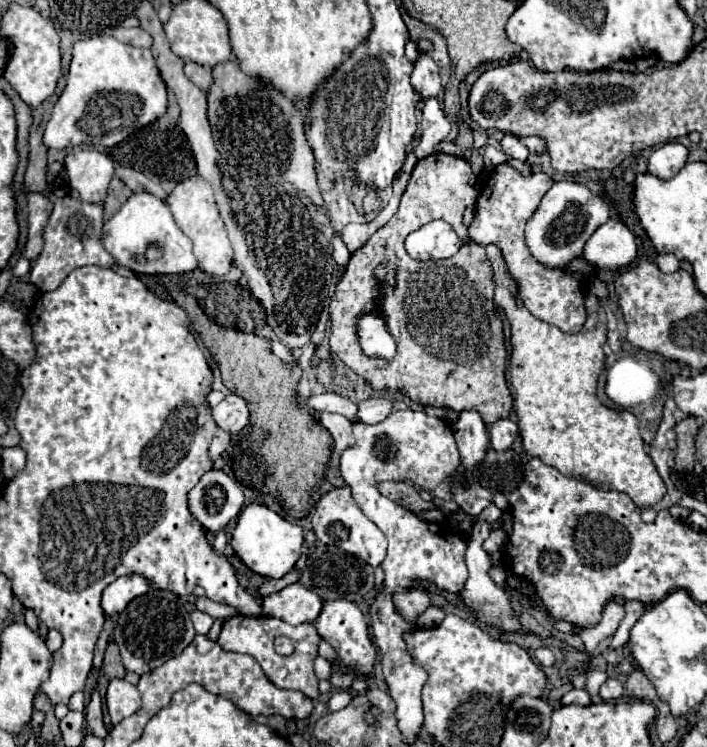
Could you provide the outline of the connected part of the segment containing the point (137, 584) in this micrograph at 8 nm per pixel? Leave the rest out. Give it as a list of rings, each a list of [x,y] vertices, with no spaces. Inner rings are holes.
[[[141,575],[119,577],[117,581],[113,581],[111,585],[105,587],[105,591],[101,595],[101,607],[103,607],[107,617],[117,615],[117,613],[121,613],[125,609],[125,605],[131,599],[147,593],[149,589],[151,589],[149,581],[145,577],[141,577]]]

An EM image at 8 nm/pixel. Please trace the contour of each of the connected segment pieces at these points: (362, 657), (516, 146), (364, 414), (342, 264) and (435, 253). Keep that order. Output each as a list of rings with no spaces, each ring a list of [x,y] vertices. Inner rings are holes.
[[[325,601],[323,603],[323,611],[315,623],[317,633],[335,649],[335,653],[339,655],[339,663],[333,661],[331,667],[331,679],[329,683],[341,691],[347,691],[351,687],[353,681],[359,679],[359,675],[371,675],[373,667],[377,663],[377,649],[369,637],[369,627],[365,621],[365,615],[361,613],[361,609],[351,603],[351,601]],[[341,667],[347,667],[347,673],[341,673]]]
[[[507,133],[505,137],[503,137],[503,141],[501,141],[501,151],[503,153],[507,153],[509,157],[513,157],[513,159],[519,159],[519,161],[527,161],[529,159],[529,149],[519,141],[519,137],[517,135],[513,135],[513,133]]]
[[[387,397],[361,401],[359,409],[357,409],[357,421],[367,423],[367,425],[375,425],[375,423],[383,421],[391,413],[391,407],[393,407],[393,403]]]
[[[335,233],[335,239],[333,239],[333,249],[335,249],[335,261],[337,261],[339,269],[341,269],[341,271],[345,271],[345,267],[347,267],[349,259],[351,259],[351,253],[347,251],[347,247],[343,245],[343,241],[339,239],[339,235],[337,235],[337,233]]]
[[[441,219],[423,225],[421,229],[413,231],[407,241],[405,249],[413,259],[425,261],[429,259],[447,259],[453,257],[463,247],[463,239],[455,235],[455,231]]]

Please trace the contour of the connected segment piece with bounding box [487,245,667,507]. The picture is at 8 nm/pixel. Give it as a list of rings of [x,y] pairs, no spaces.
[[[487,245],[487,259],[493,265],[495,273],[495,305],[501,307],[511,325],[511,385],[513,385],[513,409],[517,413],[517,425],[521,433],[521,443],[525,453],[541,459],[545,465],[559,469],[567,477],[577,477],[589,481],[591,485],[609,485],[615,491],[627,493],[637,507],[653,507],[665,495],[665,483],[659,477],[651,457],[643,449],[643,439],[639,435],[639,423],[629,411],[607,409],[595,395],[597,375],[605,365],[603,343],[607,335],[607,317],[599,299],[595,295],[585,297],[587,321],[583,329],[575,335],[559,331],[555,325],[539,321],[533,317],[525,305],[519,303],[517,285],[511,279],[507,265],[501,257],[501,251],[495,245]]]

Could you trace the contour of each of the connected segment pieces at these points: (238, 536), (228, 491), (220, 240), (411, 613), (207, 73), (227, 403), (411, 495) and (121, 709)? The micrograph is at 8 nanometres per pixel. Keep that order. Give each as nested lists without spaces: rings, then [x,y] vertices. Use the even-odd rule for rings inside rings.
[[[251,503],[239,515],[237,527],[233,529],[233,535],[231,535],[231,547],[235,549],[239,559],[253,573],[259,573],[259,575],[269,577],[269,579],[279,579],[295,567],[295,563],[301,555],[303,529],[297,523],[285,521],[275,511],[271,511],[269,507]]]
[[[207,471],[189,491],[189,511],[207,529],[219,531],[243,509],[245,497],[239,483],[223,471]]]
[[[199,175],[183,179],[173,189],[173,193],[165,199],[165,203],[169,205],[177,225],[193,241],[193,254],[197,258],[199,267],[204,269],[207,275],[217,275],[217,277],[227,275],[231,269],[231,263],[233,263],[233,249],[231,249],[223,219],[219,215],[219,209],[215,205],[211,185],[205,179],[201,179]]]
[[[415,589],[415,591],[409,591],[409,593],[397,593],[397,595],[393,595],[393,603],[395,603],[397,611],[399,611],[405,619],[409,619],[409,621],[417,621],[417,617],[419,617],[427,607],[435,605],[429,593],[417,591],[417,589]]]
[[[187,61],[185,63],[185,73],[187,73],[187,77],[197,85],[197,87],[201,87],[201,89],[211,89],[211,81],[213,81],[213,77],[211,77],[211,67],[203,67],[203,65],[197,65],[197,63],[193,63],[193,61]]]
[[[231,393],[217,407],[213,407],[213,419],[223,431],[239,433],[249,423],[247,403]]]
[[[385,481],[379,485],[379,491],[389,497],[391,501],[407,507],[409,511],[429,511],[435,509],[433,501],[425,501],[419,497],[417,489],[411,483],[395,483],[395,481]]]
[[[111,679],[109,687],[107,687],[105,703],[107,703],[107,711],[109,711],[113,725],[117,725],[125,717],[139,711],[141,697],[139,697],[139,691],[135,685],[127,683],[125,679]]]

